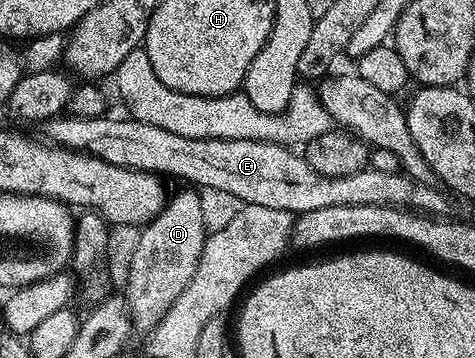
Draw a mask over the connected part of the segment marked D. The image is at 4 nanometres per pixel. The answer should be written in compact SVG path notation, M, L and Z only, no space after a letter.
M188 189L192 191L180 191L177 193L176 196L169 198L163 211L160 212L159 215L156 216L155 219L152 220L151 223L147 224L143 228L144 231L140 235L140 240L136 243L136 252L132 255L132 268L128 271L128 295L126 294L126 302L132 312L133 320L137 324L140 323L142 326L146 327L146 329L152 329L156 326L157 323L160 322L161 319L167 315L168 310L172 308L176 304L176 298L182 294L182 292L186 289L186 285L190 285L190 281L194 277L194 273L198 269L198 265L200 264L200 259L204 256L204 243L207 241L209 232L207 229L207 225L205 223L205 207L204 207L204 200L202 198L201 192L196 189Z

